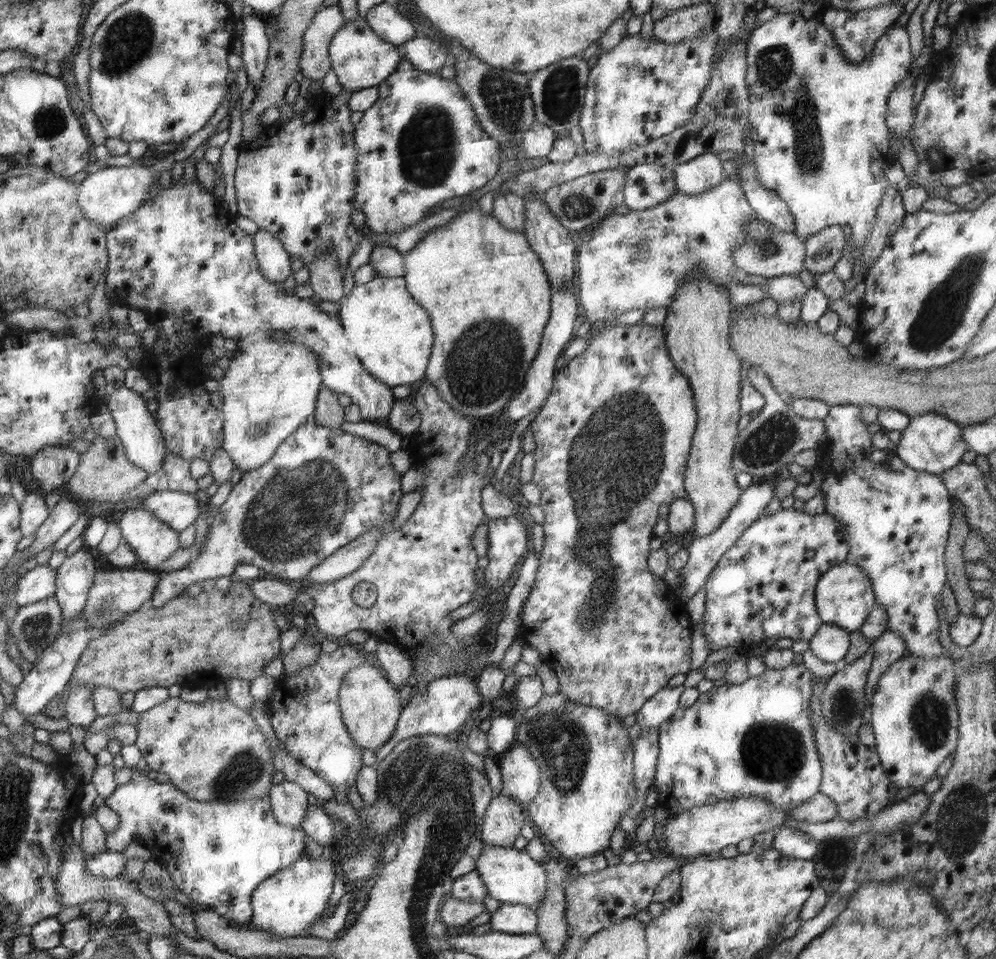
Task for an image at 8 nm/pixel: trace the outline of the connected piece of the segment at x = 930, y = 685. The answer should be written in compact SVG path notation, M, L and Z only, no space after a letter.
M948 655L936 658L901 658L880 677L872 693L871 726L874 729L875 745L880 762L892 783L900 789L911 788L919 792L924 785L937 778L940 764L951 757L957 748L959 715L954 684L957 684L956 666Z

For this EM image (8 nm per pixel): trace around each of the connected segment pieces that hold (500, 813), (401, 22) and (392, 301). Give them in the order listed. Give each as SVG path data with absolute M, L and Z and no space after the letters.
M494 795L483 816L482 843L513 847L526 820L524 809L518 801L506 795Z
M384 2L375 6L365 18L368 27L394 46L407 44L419 36L414 24L393 3Z
M377 276L366 284L355 284L339 305L337 316L344 334L368 375L390 388L412 384L427 376L428 358L434 344L431 315L407 290L404 277Z

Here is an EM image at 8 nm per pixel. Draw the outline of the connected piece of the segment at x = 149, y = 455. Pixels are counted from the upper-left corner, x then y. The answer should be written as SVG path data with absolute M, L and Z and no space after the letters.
M111 388L108 392L108 403L103 408L114 418L117 436L126 447L127 458L151 475L158 474L163 469L164 460L167 460L167 440L163 438L158 420L148 409L146 401L135 388Z

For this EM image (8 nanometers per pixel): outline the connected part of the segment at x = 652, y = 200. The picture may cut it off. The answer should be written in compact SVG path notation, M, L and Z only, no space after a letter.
M656 163L637 164L630 167L626 173L626 180L623 186L623 196L625 201L622 203L631 210L648 210L659 204L664 204L672 194L678 193L676 189L676 179L672 166L659 165Z

